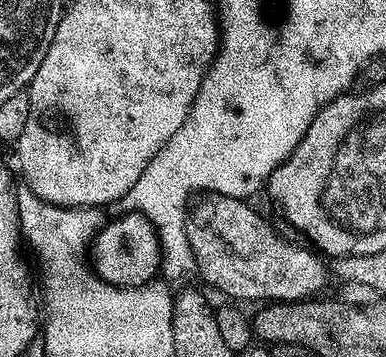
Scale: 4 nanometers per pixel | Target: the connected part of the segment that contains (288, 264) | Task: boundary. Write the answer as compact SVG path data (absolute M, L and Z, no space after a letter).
M209 194L200 201L200 204L196 203L191 208L187 216L189 245L196 258L196 270L199 277L204 278L214 290L229 295L232 298L229 300L232 301L260 299L259 301L278 303L310 300L321 294L320 290L328 283L328 271L324 268L323 261L325 260L315 250L307 246L295 247L290 240L283 239L254 208L247 207L249 204L243 199Z

